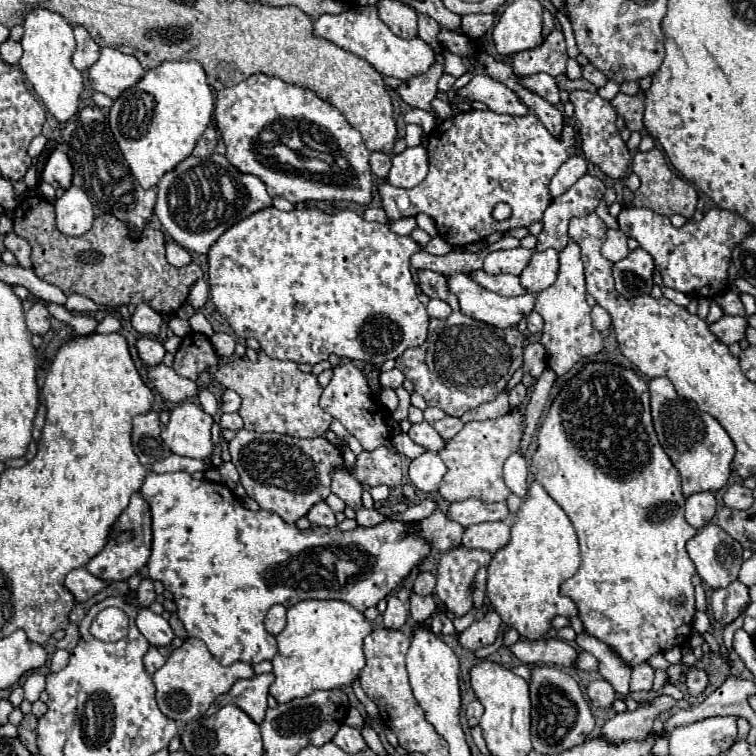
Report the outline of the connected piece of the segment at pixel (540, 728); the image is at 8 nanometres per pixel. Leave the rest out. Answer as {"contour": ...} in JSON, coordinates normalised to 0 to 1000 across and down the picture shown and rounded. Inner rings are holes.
{"contour":[[[731,880],[702,882],[702,980],[705,991],[718,999],[737,999],[761,985],[769,985],[779,970],[787,964],[787,951],[782,946],[779,930],[774,927],[766,903]]]}

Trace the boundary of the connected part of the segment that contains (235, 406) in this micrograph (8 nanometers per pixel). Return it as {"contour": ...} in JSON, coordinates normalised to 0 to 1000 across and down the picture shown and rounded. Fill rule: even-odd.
{"contour":[[[300,515],[298,522],[295,522],[295,528],[292,528],[292,541],[298,546],[311,546],[311,544],[316,544],[316,538],[319,538],[319,525],[311,517]]]}

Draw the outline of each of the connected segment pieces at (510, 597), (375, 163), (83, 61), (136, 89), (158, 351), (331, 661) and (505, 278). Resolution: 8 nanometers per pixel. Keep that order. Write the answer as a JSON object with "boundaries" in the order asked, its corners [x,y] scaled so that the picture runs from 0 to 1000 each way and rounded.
{"boundaries":[[[[705,636],[689,673],[681,679],[676,716],[660,726],[644,747],[644,790],[671,829],[684,832],[689,843],[716,845],[737,813],[750,819],[763,813],[763,800],[739,787],[742,769],[750,769],[766,753],[766,721],[761,700],[747,676],[726,652]]],[[[491,202],[488,218],[499,234],[509,237],[515,231],[515,224],[517,224],[517,208],[512,202]]],[[[102,33],[102,36],[97,36],[97,41],[99,41],[99,57],[102,57],[102,62],[99,62],[99,70],[97,70],[94,81],[97,81],[99,91],[112,94],[112,91],[118,91],[128,81],[131,62],[118,49],[118,44],[112,41],[112,36],[104,36]]],[[[216,81],[210,89],[192,94],[192,99],[176,115],[152,131],[144,147],[144,168],[165,213],[173,221],[173,229],[189,250],[202,250],[213,231],[253,205],[258,189],[279,163],[282,136],[284,134],[274,110],[274,97],[263,81]]],[[[187,446],[181,451],[181,464],[184,464],[187,478],[192,483],[197,483],[197,485],[210,483],[216,478],[216,472],[218,472],[218,459],[202,446]]],[[[396,795],[380,806],[380,829],[366,840],[366,866],[361,869],[364,901],[356,917],[380,930],[393,922],[406,922],[419,911],[451,911],[467,906],[483,882],[480,845],[493,835],[467,800],[456,795]]],[[[626,358],[623,369],[631,372],[636,380],[642,380],[644,385],[655,385],[660,390],[679,393],[697,388],[697,382],[692,382],[684,364],[644,364],[642,358]]]]}

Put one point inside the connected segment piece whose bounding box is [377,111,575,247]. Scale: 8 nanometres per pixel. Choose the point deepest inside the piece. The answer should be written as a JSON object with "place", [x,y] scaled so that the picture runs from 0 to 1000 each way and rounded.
{"place":[634,209]}

